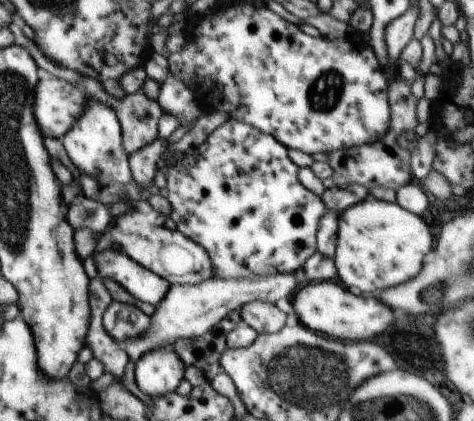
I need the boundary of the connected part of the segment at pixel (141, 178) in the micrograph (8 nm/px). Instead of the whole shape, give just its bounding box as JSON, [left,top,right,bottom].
[128,139,169,187]

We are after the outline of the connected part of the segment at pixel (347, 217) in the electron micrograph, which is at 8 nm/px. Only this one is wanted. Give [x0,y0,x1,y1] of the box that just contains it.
[332,194,433,296]

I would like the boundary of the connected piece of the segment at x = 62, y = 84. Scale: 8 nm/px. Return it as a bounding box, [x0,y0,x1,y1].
[33,78,88,137]

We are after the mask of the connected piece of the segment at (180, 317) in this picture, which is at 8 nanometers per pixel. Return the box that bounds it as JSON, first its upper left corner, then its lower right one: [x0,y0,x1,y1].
[120,274,294,361]

